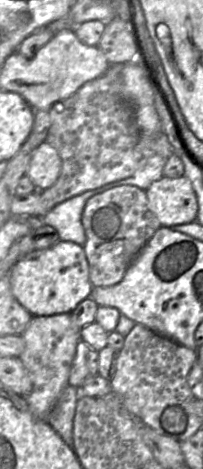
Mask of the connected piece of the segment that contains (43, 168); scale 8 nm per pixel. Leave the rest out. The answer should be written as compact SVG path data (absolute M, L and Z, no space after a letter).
M43 142L33 151L26 175L37 190L45 190L57 181L61 168L62 161L57 150Z

